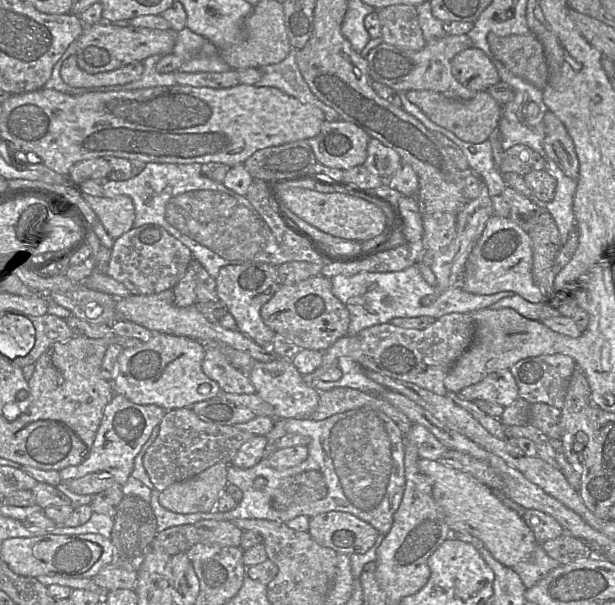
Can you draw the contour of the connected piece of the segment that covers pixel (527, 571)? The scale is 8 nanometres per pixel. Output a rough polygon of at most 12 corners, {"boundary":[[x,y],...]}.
{"boundary":[[538,544],[512,569],[529,589],[560,565]]}

